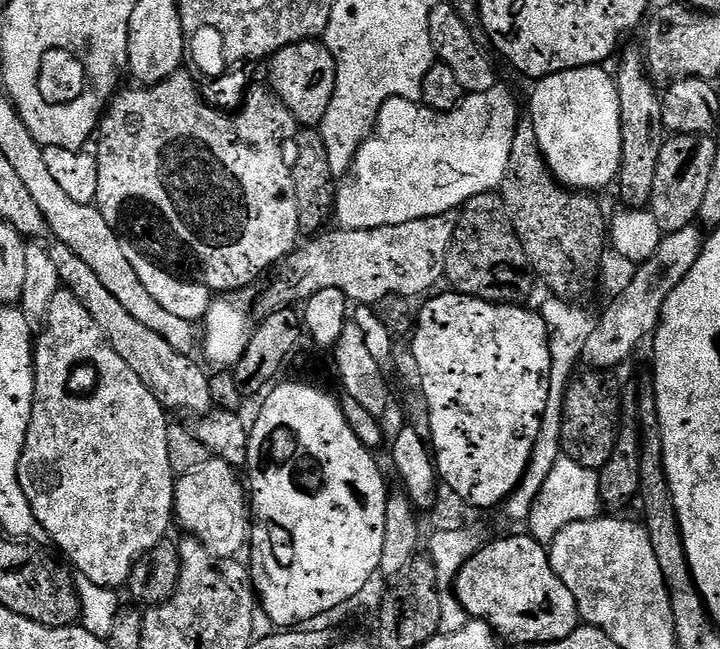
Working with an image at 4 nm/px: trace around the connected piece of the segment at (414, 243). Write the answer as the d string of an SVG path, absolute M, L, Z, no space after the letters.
M448 212L445 216L418 218L414 222L402 222L402 226L382 226L374 230L335 230L329 236L320 236L309 244L301 243L296 251L288 257L284 276L288 280L276 280L264 292L260 304L265 313L277 312L283 308L291 308L301 302L307 302L318 290L337 288L347 296L349 301L357 305L375 306L387 296L423 297L431 293L436 283L441 283L446 262L446 250L452 241L458 216L456 212Z

